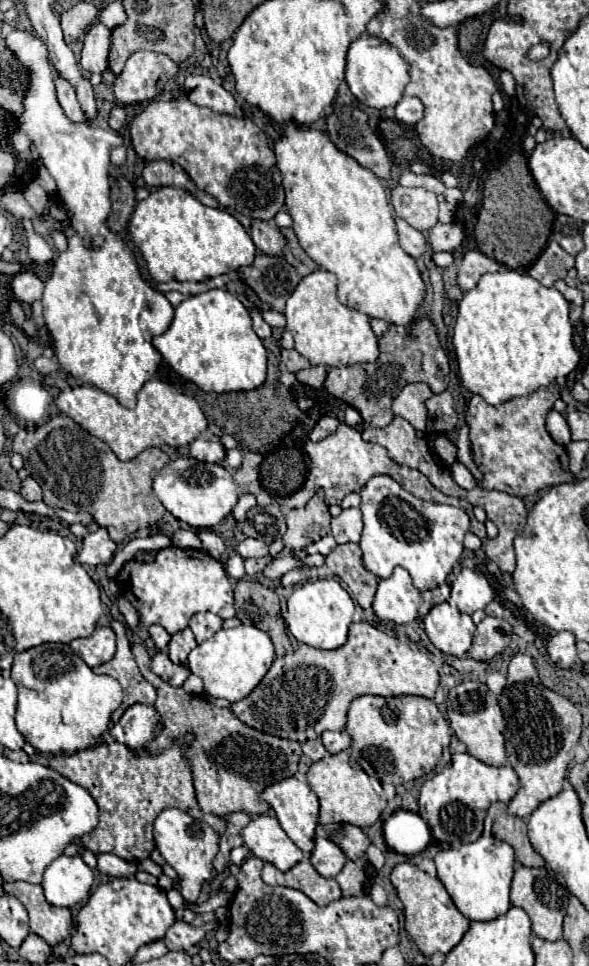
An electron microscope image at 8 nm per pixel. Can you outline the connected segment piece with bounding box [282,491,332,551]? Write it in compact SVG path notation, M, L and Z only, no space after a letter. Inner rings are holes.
M318 491L306 503L306 507L288 511L286 515L288 531L282 537L284 547L292 551L306 549L308 545L312 545L329 533L331 519L328 505L324 503L324 495ZM288 537L300 537L300 539L288 539Z

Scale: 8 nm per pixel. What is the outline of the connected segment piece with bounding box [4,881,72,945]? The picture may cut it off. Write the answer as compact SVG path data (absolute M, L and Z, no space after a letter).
M12 881L4 883L4 891L18 897L30 915L30 931L40 935L48 945L56 945L68 937L72 915L66 907L50 905L44 897L42 885Z

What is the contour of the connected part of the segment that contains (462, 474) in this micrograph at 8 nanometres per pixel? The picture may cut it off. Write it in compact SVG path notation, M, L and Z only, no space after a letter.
M456 461L456 463L450 467L450 475L452 475L452 479L454 479L462 489L474 489L474 487L476 487L474 475L472 475L470 469L464 467L460 461Z

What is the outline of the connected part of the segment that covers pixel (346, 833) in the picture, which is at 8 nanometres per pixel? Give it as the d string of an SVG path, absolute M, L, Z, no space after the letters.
M332 823L332 825L318 825L318 833L316 835L324 835L326 839L332 839L344 853L348 859L358 861L368 845L372 845L370 837L356 825L350 823Z

